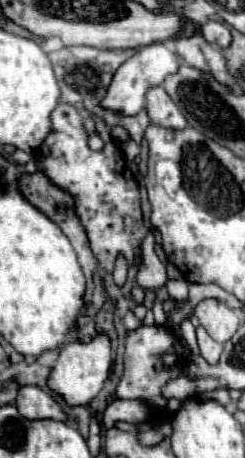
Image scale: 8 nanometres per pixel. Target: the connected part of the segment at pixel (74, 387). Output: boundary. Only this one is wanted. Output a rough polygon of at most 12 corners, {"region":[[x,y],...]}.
{"region":[[97,334],[59,352],[47,386],[87,406],[111,370],[111,344]]}

